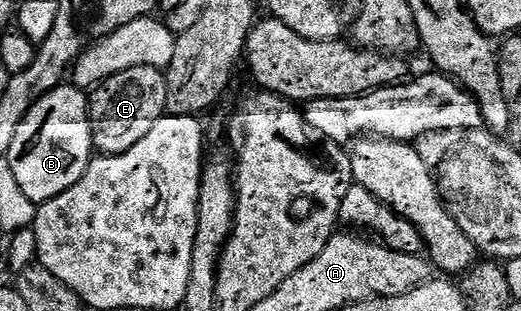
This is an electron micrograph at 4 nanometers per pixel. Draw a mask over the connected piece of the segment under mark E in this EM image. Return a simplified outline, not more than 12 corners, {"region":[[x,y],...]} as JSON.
{"region":[[166,74],[112,75],[89,94],[95,150],[136,147],[166,113]]}

